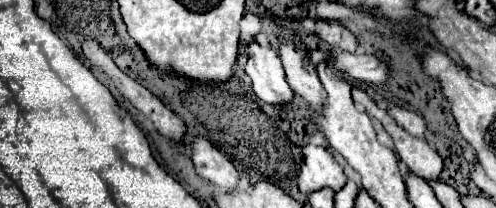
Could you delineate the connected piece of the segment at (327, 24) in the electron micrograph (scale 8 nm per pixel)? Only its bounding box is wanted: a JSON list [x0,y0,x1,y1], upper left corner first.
[314,20,358,52]

